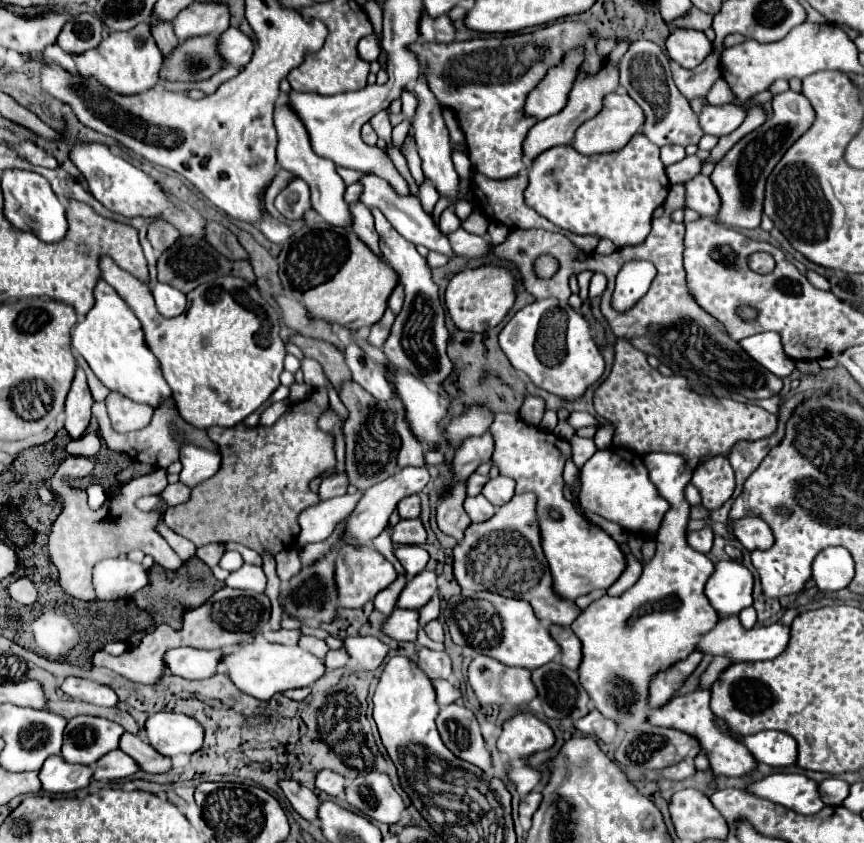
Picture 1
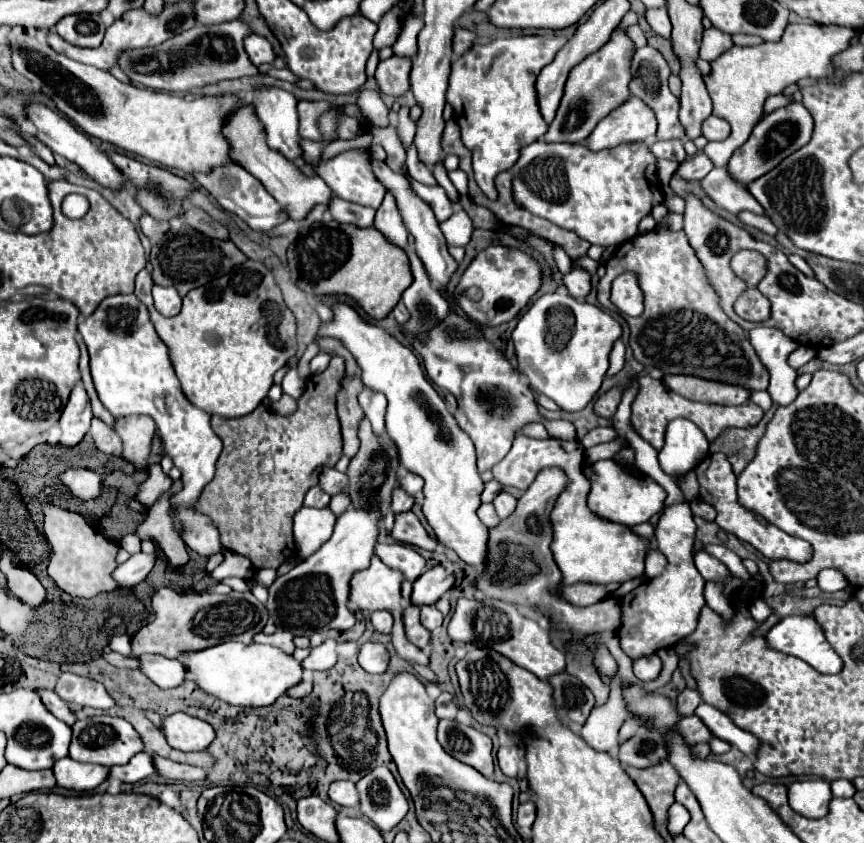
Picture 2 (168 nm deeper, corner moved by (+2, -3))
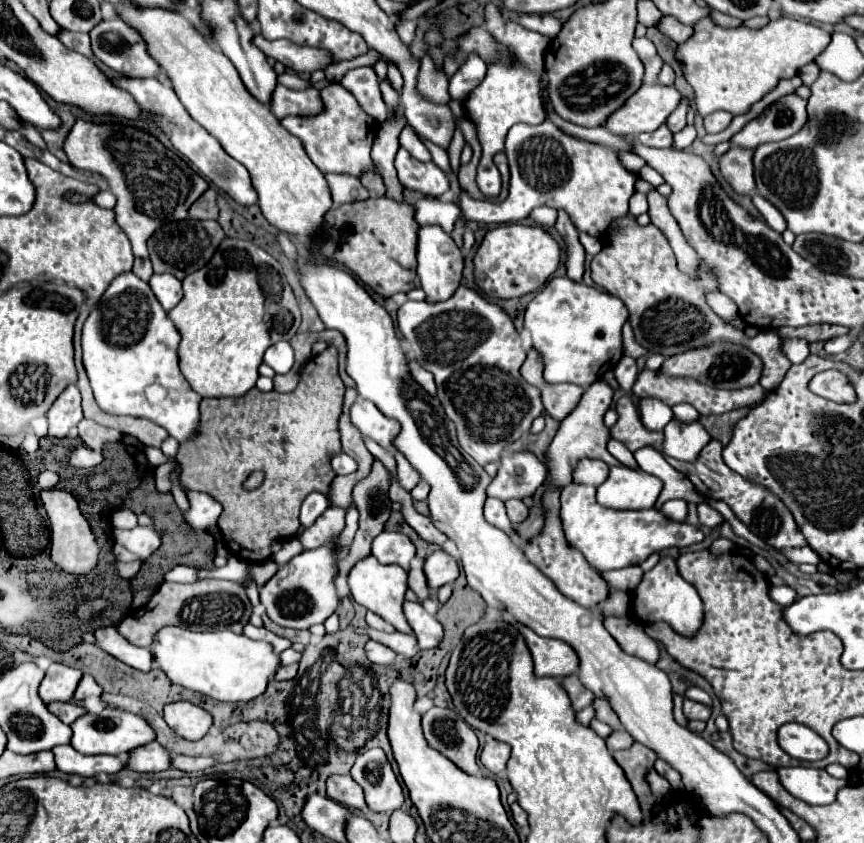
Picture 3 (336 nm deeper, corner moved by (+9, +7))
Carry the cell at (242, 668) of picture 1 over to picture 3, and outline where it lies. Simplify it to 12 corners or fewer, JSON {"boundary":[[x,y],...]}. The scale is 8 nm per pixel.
{"boundary":[[157,631],[153,663],[217,701],[265,693],[279,655],[233,631]]}

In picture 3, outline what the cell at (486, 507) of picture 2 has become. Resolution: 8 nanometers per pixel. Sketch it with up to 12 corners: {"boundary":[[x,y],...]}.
{"boundary":[[501,499],[485,501],[485,519],[505,531],[517,547],[523,539],[517,537]]}

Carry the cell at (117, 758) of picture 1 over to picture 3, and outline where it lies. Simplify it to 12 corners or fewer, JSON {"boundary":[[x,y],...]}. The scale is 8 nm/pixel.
{"boundary":[[157,741],[129,753],[127,767],[157,773],[171,753]]}

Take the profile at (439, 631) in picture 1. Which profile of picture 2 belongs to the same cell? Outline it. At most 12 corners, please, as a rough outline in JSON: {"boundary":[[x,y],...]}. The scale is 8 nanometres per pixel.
{"boundary":[[422,607],[422,623],[434,633],[442,625],[442,613],[434,607]]}

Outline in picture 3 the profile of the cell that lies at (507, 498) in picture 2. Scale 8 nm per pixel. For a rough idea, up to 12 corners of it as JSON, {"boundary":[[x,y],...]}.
{"boundary":[[505,501],[507,515],[519,525],[529,515],[523,501]]}

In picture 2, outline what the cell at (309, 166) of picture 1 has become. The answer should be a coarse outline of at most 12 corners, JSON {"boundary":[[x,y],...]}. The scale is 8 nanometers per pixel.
{"boundary":[[284,89],[254,93],[266,143],[302,159],[298,99]]}

